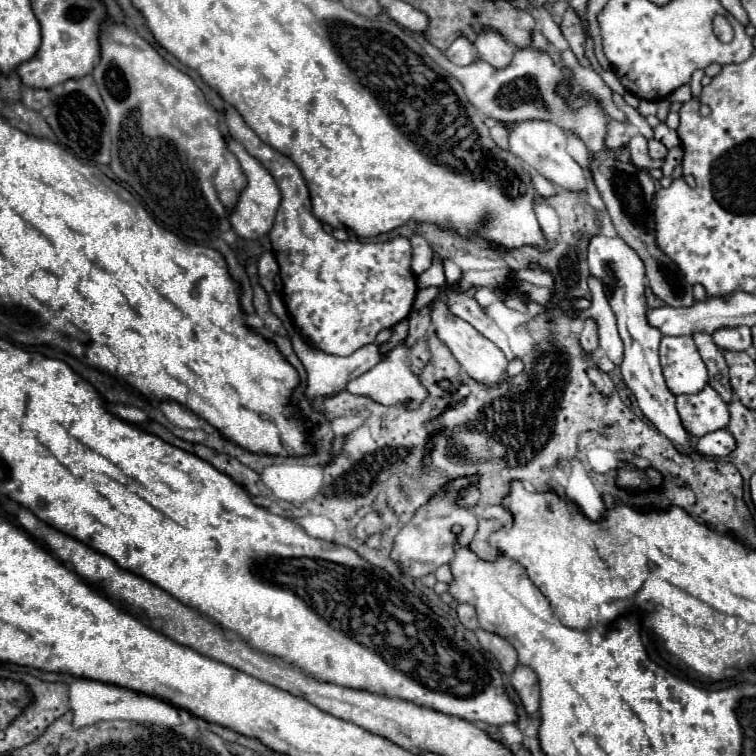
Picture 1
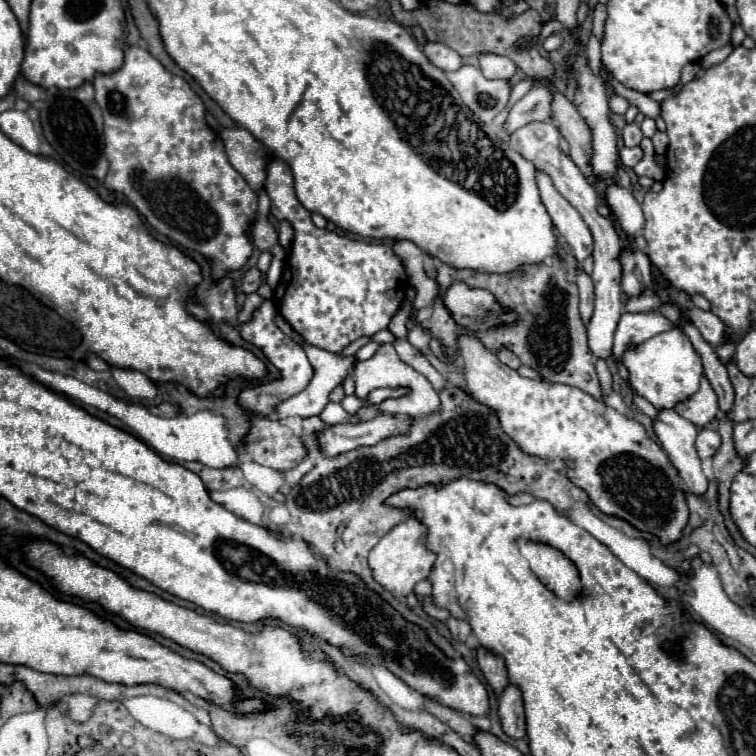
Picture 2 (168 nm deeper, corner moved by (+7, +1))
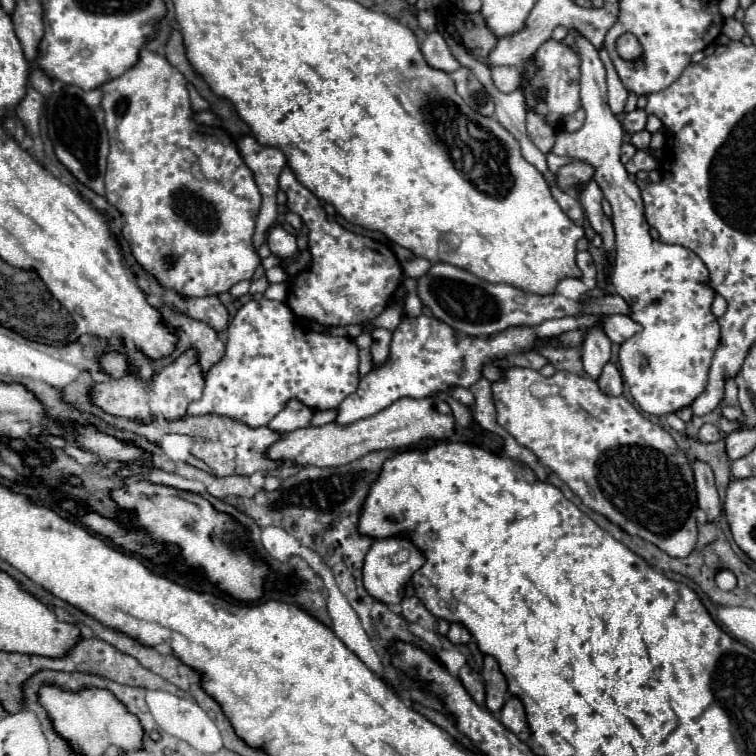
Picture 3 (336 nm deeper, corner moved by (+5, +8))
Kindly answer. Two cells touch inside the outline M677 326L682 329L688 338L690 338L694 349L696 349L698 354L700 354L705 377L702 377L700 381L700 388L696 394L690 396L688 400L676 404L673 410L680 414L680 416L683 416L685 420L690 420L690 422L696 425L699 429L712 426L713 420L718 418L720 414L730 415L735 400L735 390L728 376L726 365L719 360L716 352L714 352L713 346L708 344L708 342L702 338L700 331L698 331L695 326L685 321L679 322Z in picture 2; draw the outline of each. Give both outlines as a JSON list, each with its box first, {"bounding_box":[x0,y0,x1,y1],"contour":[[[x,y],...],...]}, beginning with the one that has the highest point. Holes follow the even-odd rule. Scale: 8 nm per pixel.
[{"bounding_box":[677,321,735,415],"contour":[[[685,321],[679,322],[677,326],[690,338],[694,349],[697,350],[700,358],[702,358],[704,375],[718,397],[720,414],[730,415],[735,400],[735,390],[728,376],[726,365],[719,360],[713,346],[702,338],[700,331],[695,326]]]},{"bounding_box":[673,377,720,429],"contour":[[[702,377],[696,394],[676,404],[673,410],[699,429],[712,426],[713,420],[720,416],[718,397],[705,377]]]}]

